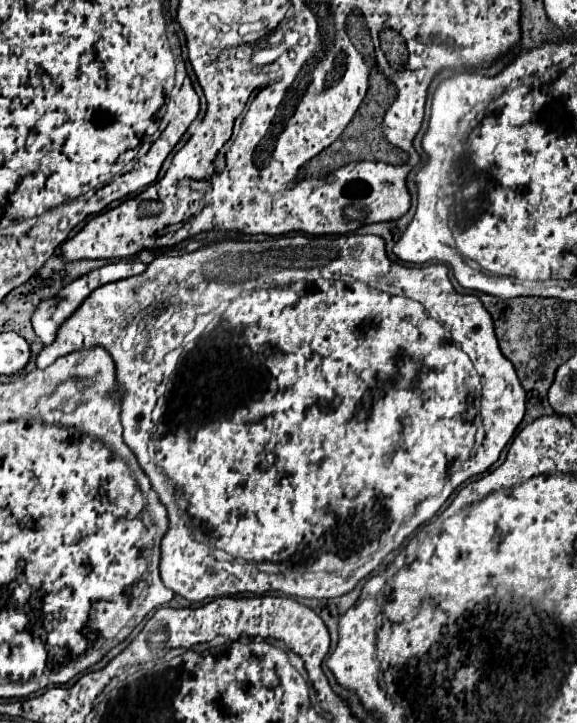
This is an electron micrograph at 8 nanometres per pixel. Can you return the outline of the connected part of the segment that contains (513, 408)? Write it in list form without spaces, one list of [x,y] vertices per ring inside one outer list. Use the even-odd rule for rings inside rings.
[[[304,235],[274,237],[264,241],[262,239],[224,241],[224,243],[212,243],[200,247],[186,255],[160,255],[148,265],[148,269],[142,275],[106,283],[100,289],[92,291],[90,297],[78,307],[78,311],[62,325],[62,331],[58,331],[58,339],[52,345],[44,347],[36,359],[36,365],[44,369],[52,365],[58,357],[90,347],[104,347],[112,355],[116,365],[116,383],[118,387],[122,387],[120,421],[124,429],[122,433],[124,443],[136,455],[140,467],[150,477],[152,489],[158,493],[160,503],[168,511],[168,531],[162,537],[162,545],[160,545],[162,547],[160,577],[168,589],[172,589],[176,595],[182,595],[188,601],[204,601],[208,597],[224,597],[238,593],[262,595],[266,591],[280,591],[290,597],[308,597],[308,599],[332,599],[350,593],[360,579],[364,579],[378,565],[382,565],[388,553],[400,549],[404,541],[408,541],[408,537],[414,535],[414,531],[422,523],[430,521],[436,515],[436,511],[450,497],[446,495],[448,485],[454,491],[452,473],[456,473],[460,467],[466,467],[466,475],[478,475],[498,461],[504,445],[510,441],[510,437],[514,435],[514,431],[518,429],[524,417],[524,389],[516,377],[514,365],[502,355],[498,347],[490,313],[486,311],[478,295],[458,293],[454,289],[446,265],[442,263],[406,265],[402,261],[390,259],[386,253],[386,241],[378,235],[340,235],[340,237],[308,237],[308,239],[302,237]],[[384,367],[396,367],[396,375],[388,379],[384,375]],[[161,396],[162,417],[156,423],[158,433],[150,437],[150,443],[146,446],[146,439],[152,427],[150,413]],[[480,425],[484,425],[486,437],[484,437],[484,445],[480,445],[474,451],[474,455],[478,455],[478,463],[474,463],[474,455],[470,453]]]

